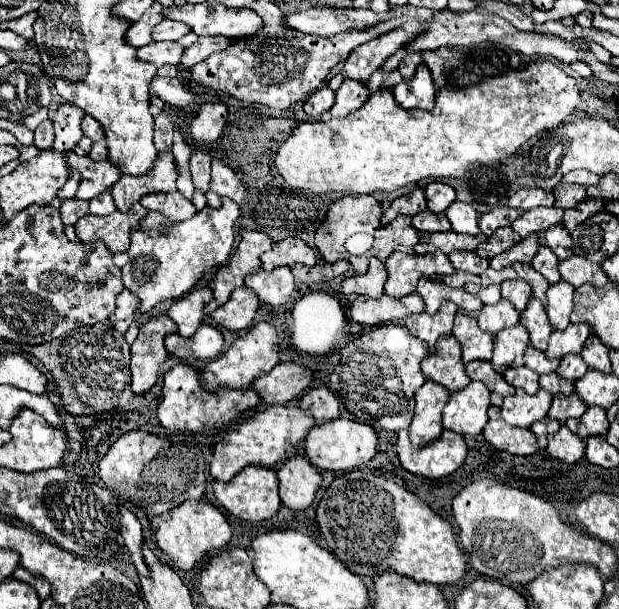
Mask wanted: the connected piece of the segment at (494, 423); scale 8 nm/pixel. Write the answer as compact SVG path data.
M491 406L487 414L489 422L483 428L483 436L491 446L515 456L531 456L537 452L537 438L529 430L505 424L501 420L501 410L497 406Z

